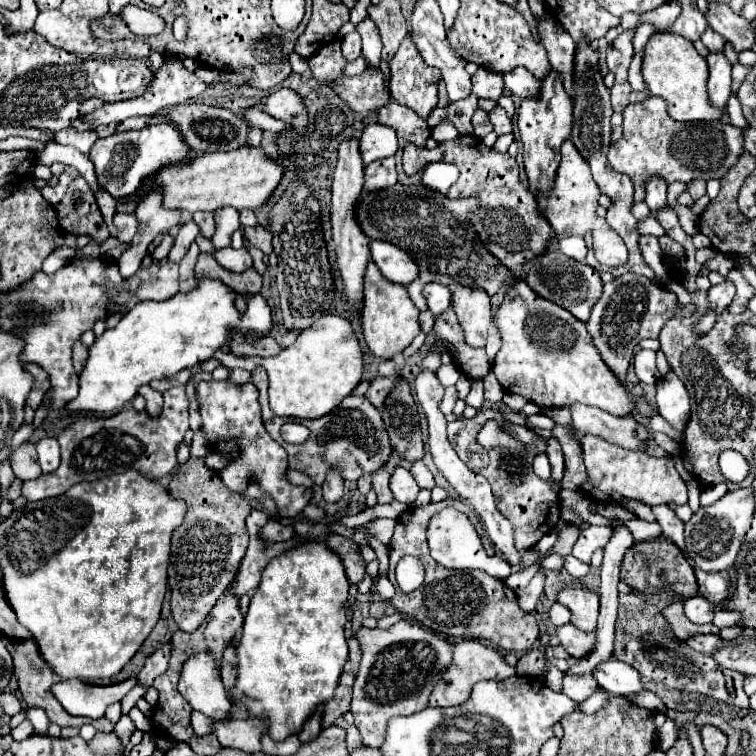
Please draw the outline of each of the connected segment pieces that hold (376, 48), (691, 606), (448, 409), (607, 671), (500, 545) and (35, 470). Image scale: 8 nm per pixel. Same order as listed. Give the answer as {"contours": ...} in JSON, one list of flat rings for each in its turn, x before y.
{"contours":[[[365,19,357,25,357,33,361,35,361,41,363,41,361,57,367,61,367,67,377,69,381,61,381,49,383,49,381,37,377,35,377,27,373,27,371,19]],[[691,597,683,601,683,609,689,621,703,625,711,621,711,613,713,613,713,605,705,599,705,597]],[[449,387,449,389,445,391,443,403,441,403,441,411,443,411,445,415,453,413,453,405,455,405,455,401,457,401,457,399,459,399,459,397,457,397,457,389,455,389,455,387]],[[609,659,609,661,601,663,595,671,595,679,609,693,623,695,623,697,629,693,641,693,645,689,641,675,633,667,629,667,627,663,621,663,617,659]],[[493,519,493,523,489,523,489,527,485,527,487,537,493,541,493,545,503,553,503,557,509,561,511,567,519,567,519,571,523,571,523,563,521,563,521,555,517,553,515,545,513,545,513,531,511,531,511,523,507,519]],[[25,441,21,443,13,453,11,453,11,467,15,471,15,475,21,479,21,481,27,481,27,479,37,479,41,475,41,467,37,463,37,451,35,451,35,445]]]}

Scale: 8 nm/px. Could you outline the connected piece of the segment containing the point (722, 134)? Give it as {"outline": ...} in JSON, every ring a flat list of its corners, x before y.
{"outline":[[647,97,641,103,629,103,623,111,623,137,609,149,609,165,627,173,635,185,635,201,645,199,645,187,651,177,663,177,667,185,673,181,689,183,691,179,721,179,743,151,743,133,723,121,679,123,667,113,661,97]]}

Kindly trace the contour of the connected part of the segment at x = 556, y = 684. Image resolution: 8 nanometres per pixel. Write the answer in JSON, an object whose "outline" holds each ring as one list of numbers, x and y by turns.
{"outline":[[553,667,553,669,545,675,545,685,547,685,549,689,553,689,555,693,561,693,561,677,563,677,563,673,561,673,557,667]]}

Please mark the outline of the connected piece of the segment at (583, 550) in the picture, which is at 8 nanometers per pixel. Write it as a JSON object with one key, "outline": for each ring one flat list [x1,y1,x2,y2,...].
{"outline":[[589,527,589,529,581,531,581,535,573,547,573,555,577,559,581,559,583,563,589,563,593,551,605,547,611,533,613,533,613,527]]}

